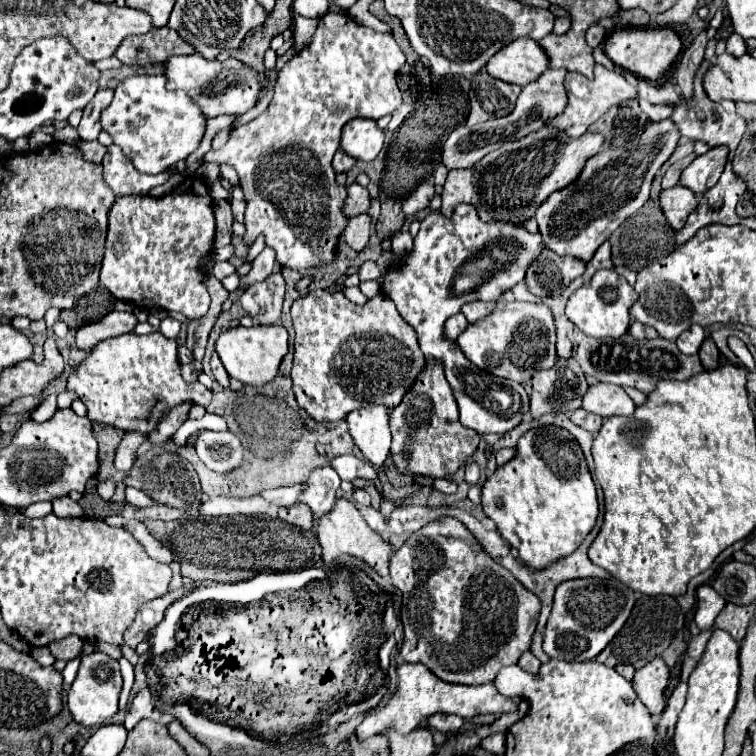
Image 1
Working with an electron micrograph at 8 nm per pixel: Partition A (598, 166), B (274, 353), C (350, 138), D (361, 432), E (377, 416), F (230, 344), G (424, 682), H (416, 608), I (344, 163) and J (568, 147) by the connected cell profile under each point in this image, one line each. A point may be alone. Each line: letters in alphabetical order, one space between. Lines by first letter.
A
B F
C
D E
G
H
I
J

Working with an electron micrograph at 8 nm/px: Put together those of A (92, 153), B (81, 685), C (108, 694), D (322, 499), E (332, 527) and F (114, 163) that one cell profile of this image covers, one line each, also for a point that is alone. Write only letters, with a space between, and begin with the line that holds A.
A
B C
D
E
F

